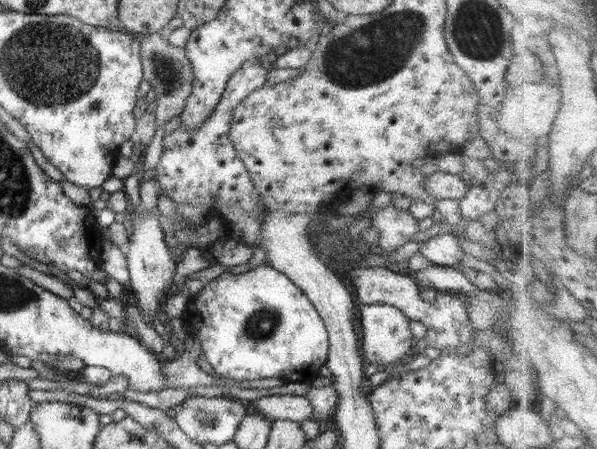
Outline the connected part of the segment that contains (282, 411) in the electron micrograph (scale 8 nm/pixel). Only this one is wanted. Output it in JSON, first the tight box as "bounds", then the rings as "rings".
{"bounds":[246,394,314,423],"rings":[[[289,394],[262,396],[246,404],[273,421],[291,420],[299,423],[313,419],[314,416],[312,403],[305,396]]]}

